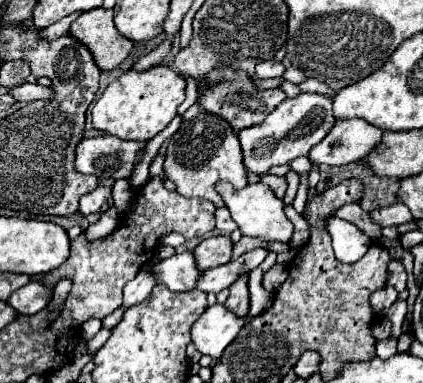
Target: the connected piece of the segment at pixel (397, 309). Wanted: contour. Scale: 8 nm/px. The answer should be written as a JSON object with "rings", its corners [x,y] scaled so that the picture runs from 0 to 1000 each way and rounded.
{"rings":[[[960,783],[936,786],[915,820],[915,833],[927,843],[924,880],[941,888],[953,872],[950,846],[962,817]]]}

